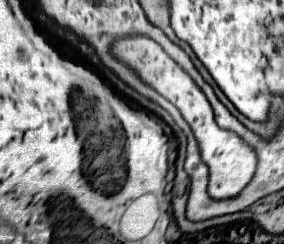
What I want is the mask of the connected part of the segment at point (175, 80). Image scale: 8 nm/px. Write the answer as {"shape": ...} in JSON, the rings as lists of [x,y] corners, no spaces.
{"shape":[[[120,35],[114,39],[110,53],[130,67],[146,85],[150,85],[154,91],[158,91],[164,99],[168,99],[178,111],[182,113],[184,121],[192,127],[194,137],[202,153],[202,161],[210,169],[210,183],[208,183],[208,193],[216,201],[224,199],[234,199],[244,191],[244,187],[252,181],[254,171],[256,171],[256,155],[252,149],[246,147],[246,143],[235,133],[220,129],[214,121],[212,107],[208,99],[204,99],[204,93],[192,83],[192,79],[180,71],[180,65],[176,65],[160,45],[156,45],[152,39],[144,35]]]}

